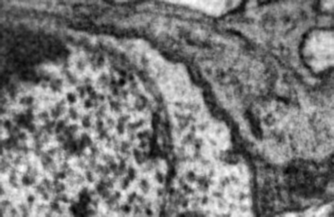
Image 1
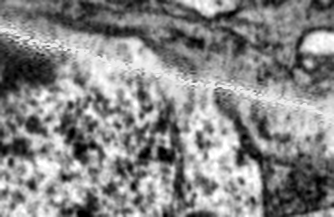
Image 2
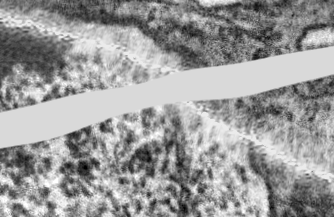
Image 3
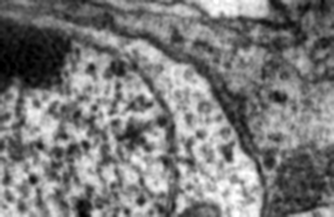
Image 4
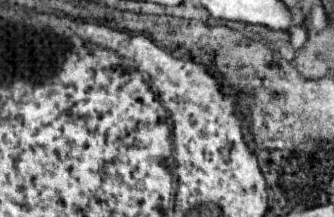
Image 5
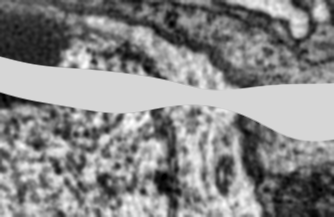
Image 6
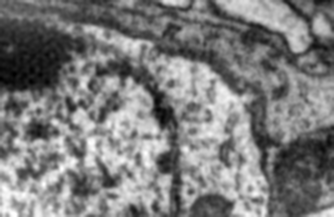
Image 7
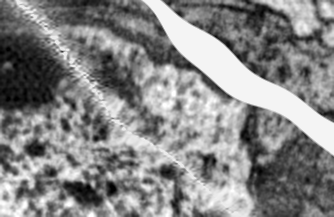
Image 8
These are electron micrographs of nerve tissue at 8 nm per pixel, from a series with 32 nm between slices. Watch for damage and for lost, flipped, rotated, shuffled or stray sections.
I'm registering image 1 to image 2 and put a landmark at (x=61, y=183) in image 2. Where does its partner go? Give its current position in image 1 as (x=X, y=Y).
(x=54, y=181)

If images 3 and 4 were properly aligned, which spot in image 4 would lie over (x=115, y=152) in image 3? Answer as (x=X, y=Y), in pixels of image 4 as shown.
(x=104, y=132)

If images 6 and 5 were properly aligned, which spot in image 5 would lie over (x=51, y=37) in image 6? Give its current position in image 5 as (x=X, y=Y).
(x=50, y=47)

